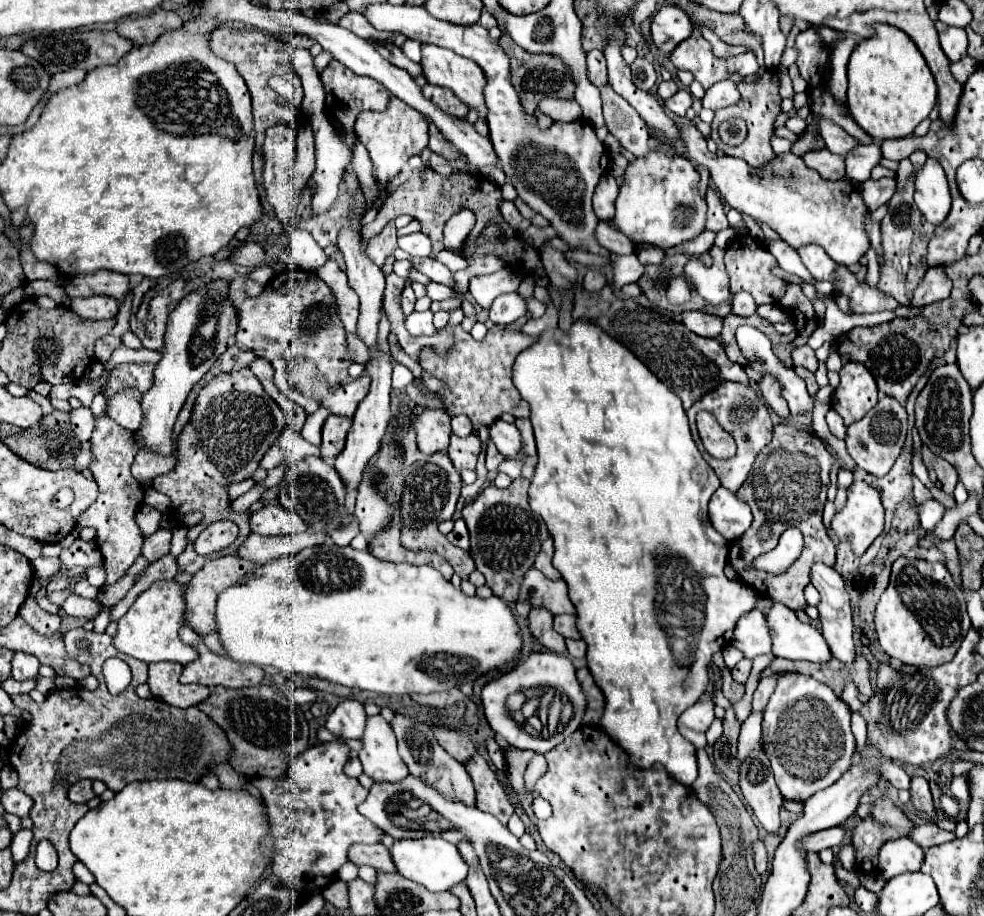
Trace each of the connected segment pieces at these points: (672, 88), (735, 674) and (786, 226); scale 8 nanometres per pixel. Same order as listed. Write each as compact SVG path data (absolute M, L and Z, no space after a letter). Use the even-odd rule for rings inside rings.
M674 80L662 82L662 84L658 86L658 96L660 96L662 100L668 100L668 98L672 98L676 92L678 92L678 84L676 84Z
M742 658L734 668L732 668L732 678L740 684L744 684L748 680L748 674L750 674L750 668L752 668L752 662L748 658Z
M688 124L678 128L688 148L686 158L694 164L704 164L710 170L712 184L718 188L718 194L728 202L728 206L766 222L792 248L816 244L822 246L832 260L846 266L858 264L870 248L870 240L864 232L866 206L852 180L824 180L820 174L810 170L802 158L790 152L776 156L760 168L752 168L742 158L712 154L706 146L706 138L696 126Z

